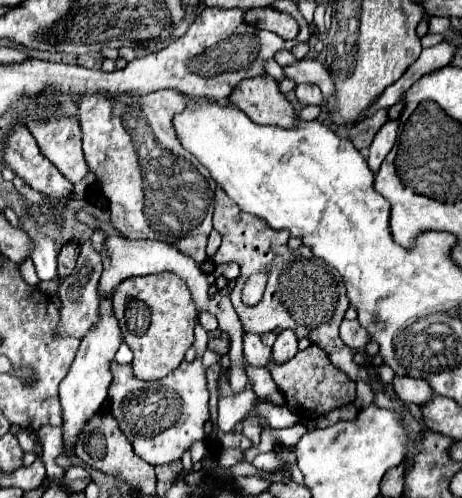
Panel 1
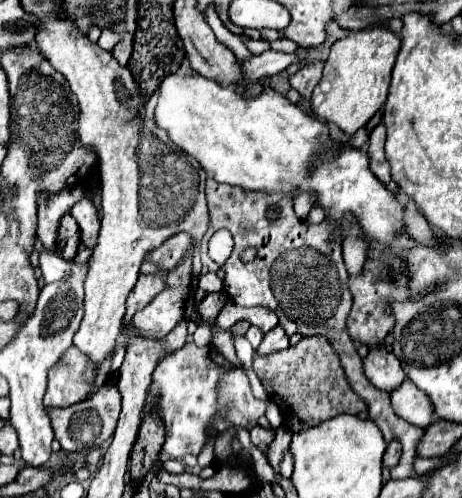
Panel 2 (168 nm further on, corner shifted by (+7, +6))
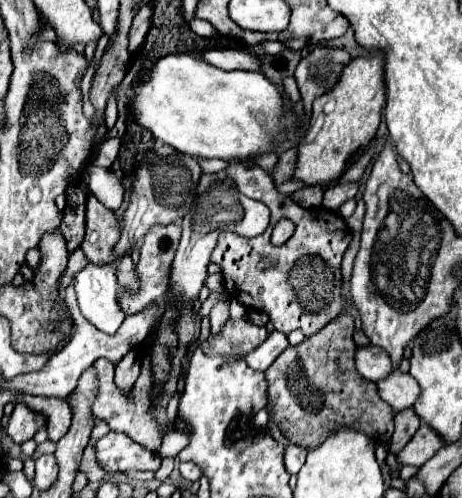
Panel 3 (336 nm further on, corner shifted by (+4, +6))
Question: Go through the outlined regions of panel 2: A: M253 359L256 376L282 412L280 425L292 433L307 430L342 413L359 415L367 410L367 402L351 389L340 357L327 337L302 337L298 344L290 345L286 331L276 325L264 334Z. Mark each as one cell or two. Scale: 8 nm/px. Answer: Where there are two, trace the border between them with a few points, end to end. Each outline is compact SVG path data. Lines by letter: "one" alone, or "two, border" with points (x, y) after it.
A: two, border (291, 345), (267, 355), (255, 354)

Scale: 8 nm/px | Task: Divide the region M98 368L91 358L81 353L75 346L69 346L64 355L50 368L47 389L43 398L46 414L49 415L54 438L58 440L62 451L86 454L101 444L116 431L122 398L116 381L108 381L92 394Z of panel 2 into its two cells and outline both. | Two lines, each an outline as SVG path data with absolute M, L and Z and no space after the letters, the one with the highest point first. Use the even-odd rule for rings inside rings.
M69 346L54 367L50 368L44 407L67 408L72 403L87 400L92 394L97 371L88 355L75 346Z
M108 381L100 386L94 395L87 400L72 403L67 408L51 409L45 407L46 414L49 415L54 438L58 440L62 451L79 452L86 454L91 449L100 448L101 444L116 431L120 411L122 409L122 398L119 386L116 381Z

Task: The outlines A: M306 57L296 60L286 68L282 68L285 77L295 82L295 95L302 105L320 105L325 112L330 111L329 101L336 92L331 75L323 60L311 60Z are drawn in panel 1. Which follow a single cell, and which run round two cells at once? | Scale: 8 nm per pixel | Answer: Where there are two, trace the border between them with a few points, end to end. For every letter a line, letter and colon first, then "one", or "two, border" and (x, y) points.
A: two, border (296, 85), (301, 82), (312, 82), (319, 89), (322, 96), (320, 105)

